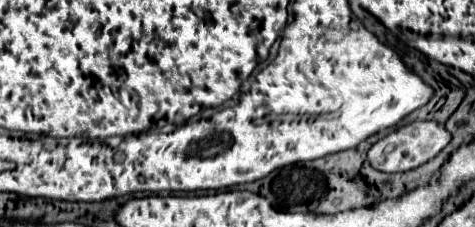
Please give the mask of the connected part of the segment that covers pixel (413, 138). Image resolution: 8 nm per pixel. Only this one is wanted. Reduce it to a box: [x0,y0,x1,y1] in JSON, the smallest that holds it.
[367,122,451,172]

